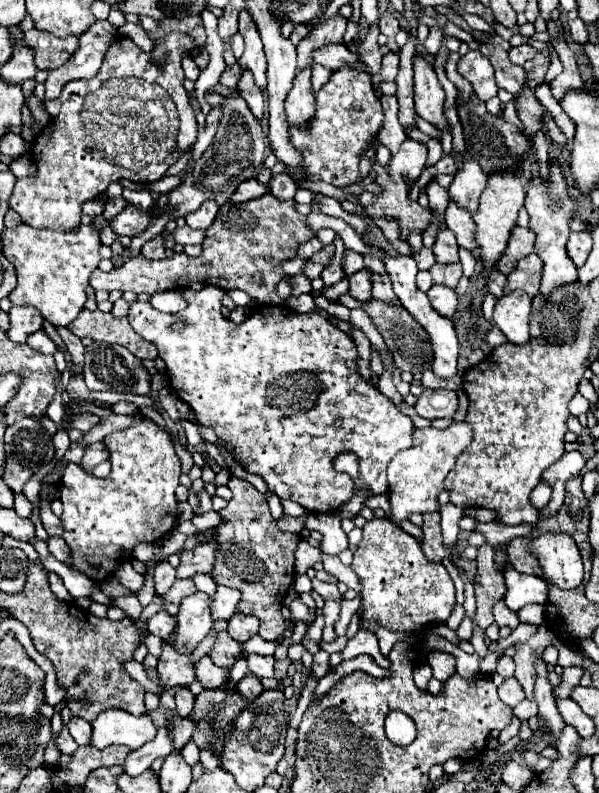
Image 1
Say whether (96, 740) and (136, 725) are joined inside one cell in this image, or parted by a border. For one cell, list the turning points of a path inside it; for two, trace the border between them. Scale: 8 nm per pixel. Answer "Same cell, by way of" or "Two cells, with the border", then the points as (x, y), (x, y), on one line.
Same cell, by way of (116, 724)

